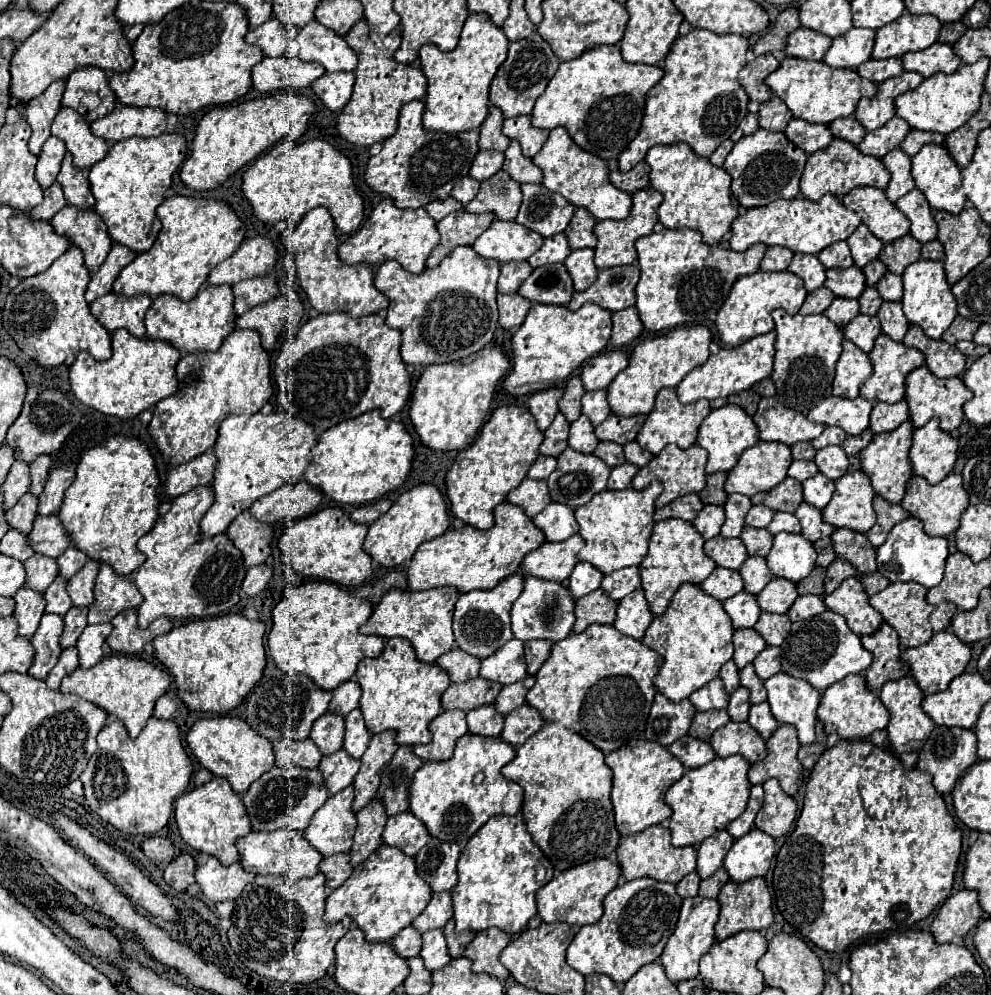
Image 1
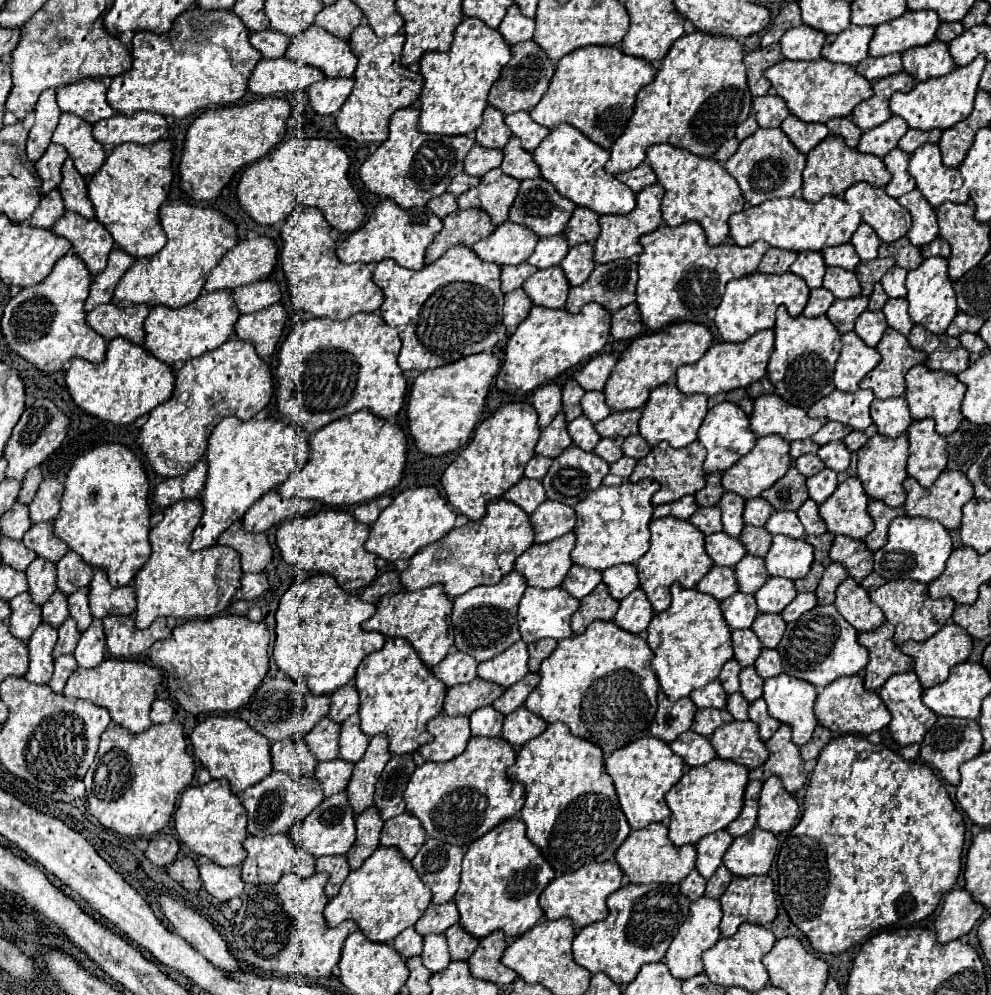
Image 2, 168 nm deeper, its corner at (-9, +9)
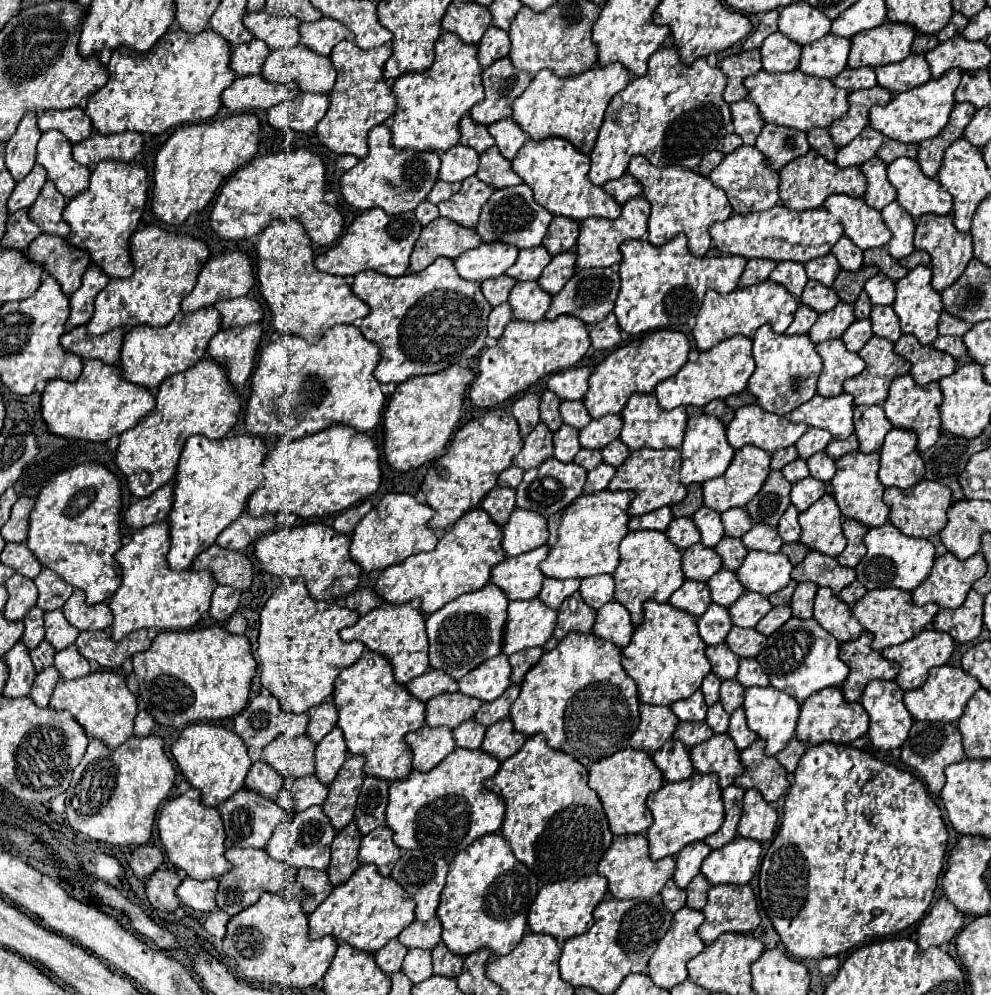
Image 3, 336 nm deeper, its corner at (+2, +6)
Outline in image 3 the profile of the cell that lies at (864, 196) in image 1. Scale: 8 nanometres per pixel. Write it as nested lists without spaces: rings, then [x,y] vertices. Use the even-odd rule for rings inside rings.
[[[833,194],[823,202],[823,208],[837,218],[845,236],[861,250],[879,248],[889,242],[891,232],[885,228],[881,214],[869,208],[863,198]]]

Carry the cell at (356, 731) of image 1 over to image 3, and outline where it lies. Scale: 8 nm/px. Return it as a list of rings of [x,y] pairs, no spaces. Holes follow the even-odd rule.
[[[335,726],[315,748],[315,776],[319,782],[329,784],[341,770],[343,762],[349,758],[345,752],[345,740],[341,730]]]

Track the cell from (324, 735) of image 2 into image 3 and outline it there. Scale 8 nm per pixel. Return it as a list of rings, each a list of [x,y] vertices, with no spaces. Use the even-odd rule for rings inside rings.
[[[303,734],[285,742],[269,742],[261,750],[261,760],[275,768],[285,780],[313,774],[313,742]]]

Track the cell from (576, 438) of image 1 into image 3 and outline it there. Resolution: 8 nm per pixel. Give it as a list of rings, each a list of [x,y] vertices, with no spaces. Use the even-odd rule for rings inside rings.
[[[563,424],[553,434],[553,458],[557,458],[559,462],[571,462],[579,450],[581,446],[577,440],[577,430]]]

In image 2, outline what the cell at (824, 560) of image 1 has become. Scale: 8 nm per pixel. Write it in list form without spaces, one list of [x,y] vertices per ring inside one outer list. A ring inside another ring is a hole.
[[[824,533],[824,535],[808,535],[804,537],[810,545],[814,545],[814,559],[822,565],[828,565],[830,563],[830,557],[828,557],[828,551],[830,551],[830,545],[834,541],[834,535],[832,533]]]

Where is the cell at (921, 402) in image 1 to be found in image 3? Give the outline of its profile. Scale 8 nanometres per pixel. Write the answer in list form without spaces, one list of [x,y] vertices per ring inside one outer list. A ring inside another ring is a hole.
[[[909,374],[905,376],[897,376],[891,384],[889,396],[883,404],[885,416],[887,420],[895,426],[895,428],[905,428],[905,430],[913,430],[917,434],[917,450],[923,452],[929,446],[935,444],[935,440],[939,438],[939,430],[941,430],[941,420],[939,420],[939,406],[941,406],[941,390],[939,384],[927,384],[927,386],[917,386],[913,382],[913,378]]]

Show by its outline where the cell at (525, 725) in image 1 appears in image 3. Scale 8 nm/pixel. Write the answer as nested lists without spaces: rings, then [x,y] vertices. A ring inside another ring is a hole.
[[[501,720],[487,728],[481,750],[489,752],[489,756],[503,762],[503,760],[511,758],[525,744],[525,740],[527,738],[523,734],[515,732],[511,720]]]

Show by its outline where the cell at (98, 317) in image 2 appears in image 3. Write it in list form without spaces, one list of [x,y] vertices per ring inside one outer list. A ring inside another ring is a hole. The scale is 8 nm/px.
[[[85,326],[61,336],[63,350],[77,354],[83,360],[95,358],[95,360],[101,360],[111,366],[117,364],[117,360],[119,360],[121,344],[123,344],[123,330],[119,330],[119,328],[113,332],[107,332],[105,336],[97,336],[97,338],[89,338],[85,332]]]

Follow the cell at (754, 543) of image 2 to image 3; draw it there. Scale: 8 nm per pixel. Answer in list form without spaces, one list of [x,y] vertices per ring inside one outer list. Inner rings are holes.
[[[725,536],[713,550],[721,556],[721,568],[731,570],[731,572],[735,572],[741,566],[743,558],[747,556],[747,548],[741,544],[739,538]]]

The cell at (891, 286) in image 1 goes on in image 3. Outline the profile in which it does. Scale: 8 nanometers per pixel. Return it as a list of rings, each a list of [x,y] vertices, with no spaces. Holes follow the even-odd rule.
[[[881,272],[865,284],[865,292],[873,306],[889,306],[895,300],[895,284]]]

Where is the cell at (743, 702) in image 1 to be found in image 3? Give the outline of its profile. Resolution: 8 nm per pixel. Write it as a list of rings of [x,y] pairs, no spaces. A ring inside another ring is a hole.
[[[713,704],[709,706],[707,710],[707,718],[705,718],[707,726],[713,730],[713,734],[723,734],[727,732],[727,726],[729,726],[729,714],[721,708],[721,704]]]

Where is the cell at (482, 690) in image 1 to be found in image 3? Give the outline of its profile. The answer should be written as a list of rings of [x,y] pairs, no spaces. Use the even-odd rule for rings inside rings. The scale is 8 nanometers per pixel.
[[[461,692],[455,694],[445,694],[437,696],[427,702],[427,712],[425,712],[425,724],[435,728],[435,726],[447,726],[447,728],[457,728],[461,722],[471,720],[475,712],[479,710],[481,702],[467,698]]]

